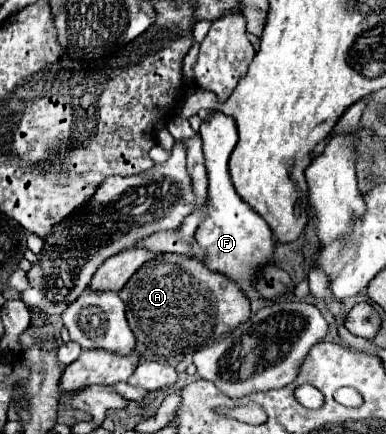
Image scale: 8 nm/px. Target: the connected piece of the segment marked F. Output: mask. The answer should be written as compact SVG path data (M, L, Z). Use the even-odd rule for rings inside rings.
M213 113L201 123L199 135L203 139L203 155L205 155L205 169L207 169L207 179L209 179L209 209L205 221L197 227L195 239L197 245L203 249L205 257L201 259L207 269L225 275L227 279L235 281L243 295L247 299L255 297L255 287L253 283L257 281L257 275L263 267L273 263L273 253L275 253L275 237L267 221L251 209L249 203L245 203L231 181L229 175L229 155L237 145L237 129L235 121L231 117L225 117L223 113Z

